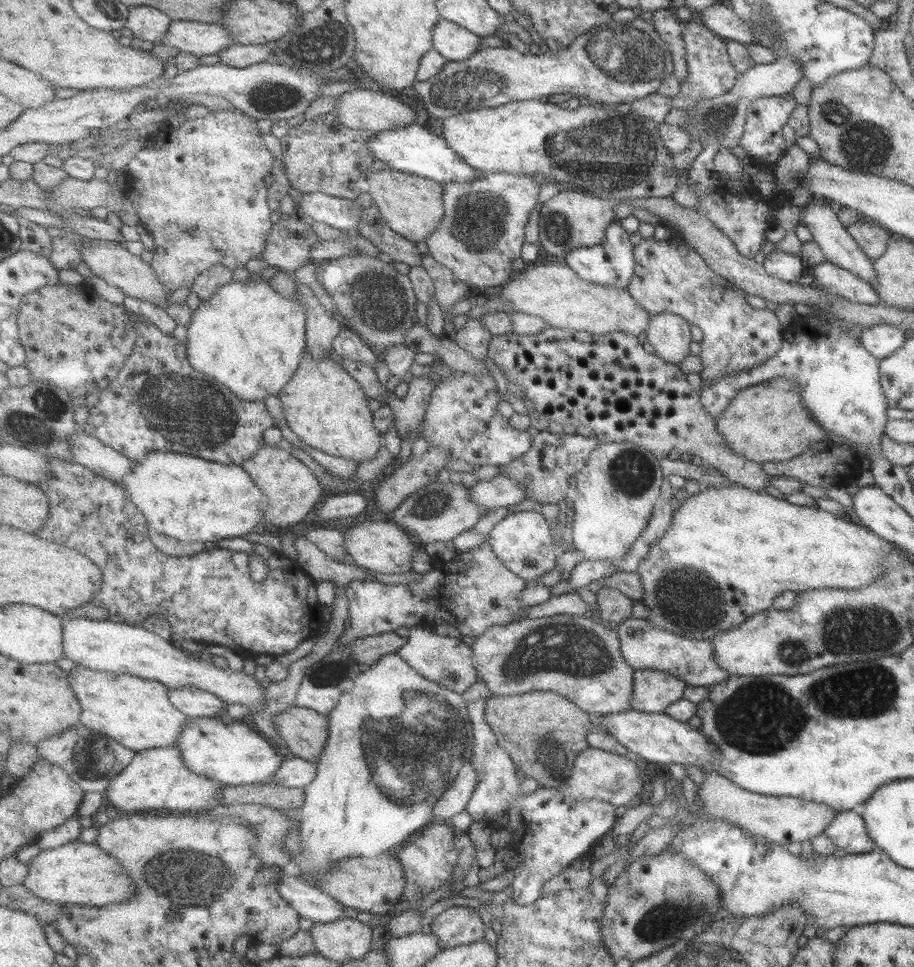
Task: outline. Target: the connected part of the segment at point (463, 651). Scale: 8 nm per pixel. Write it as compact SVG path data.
M413 626L407 644L397 654L407 660L419 674L446 686L449 690L465 694L478 681L478 668L475 667L475 650L467 646L461 638L440 636L430 629Z

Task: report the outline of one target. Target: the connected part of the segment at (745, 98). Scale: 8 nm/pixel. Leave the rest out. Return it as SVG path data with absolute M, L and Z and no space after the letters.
M783 57L783 59L777 59L772 64L753 64L753 67L749 68L745 73L742 73L736 79L735 85L726 93L713 98L706 98L697 102L693 107L687 109L685 112L685 124L681 125L681 129L684 130L691 142L700 142L701 146L709 146L711 142L718 142L719 148L732 149L740 144L740 138L742 137L745 125L745 116L747 108L757 101L758 98L765 98L769 96L781 96L791 92L791 88L797 84L799 80L803 78L803 71L801 71L801 65Z

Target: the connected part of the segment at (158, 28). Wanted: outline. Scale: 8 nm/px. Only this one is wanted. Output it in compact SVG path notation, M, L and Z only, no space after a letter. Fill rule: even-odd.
M143 5L130 7L126 27L133 32L135 38L159 44L167 38L172 22L173 18L162 10Z

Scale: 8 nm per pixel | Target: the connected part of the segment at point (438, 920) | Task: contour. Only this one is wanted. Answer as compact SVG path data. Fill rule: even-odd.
M453 906L439 913L430 926L437 935L442 950L485 941L487 926L479 909Z

